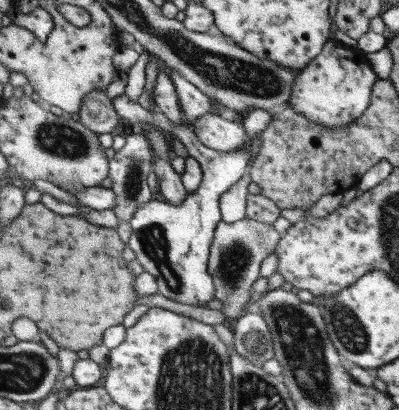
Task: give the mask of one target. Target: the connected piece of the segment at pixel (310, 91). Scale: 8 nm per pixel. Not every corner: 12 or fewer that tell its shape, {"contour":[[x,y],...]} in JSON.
{"contour":[[330,40],[288,104],[327,128],[357,122],[379,80],[368,54]]}

